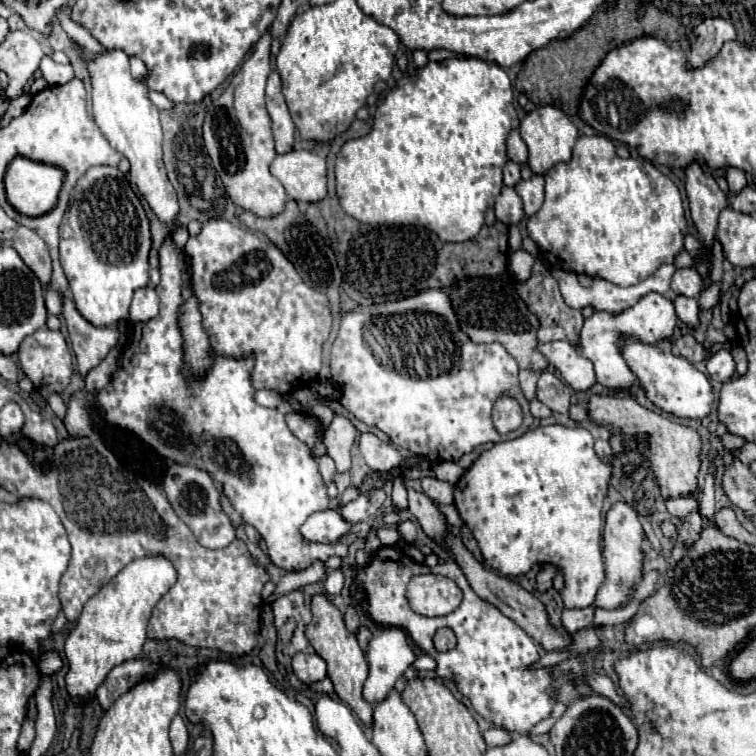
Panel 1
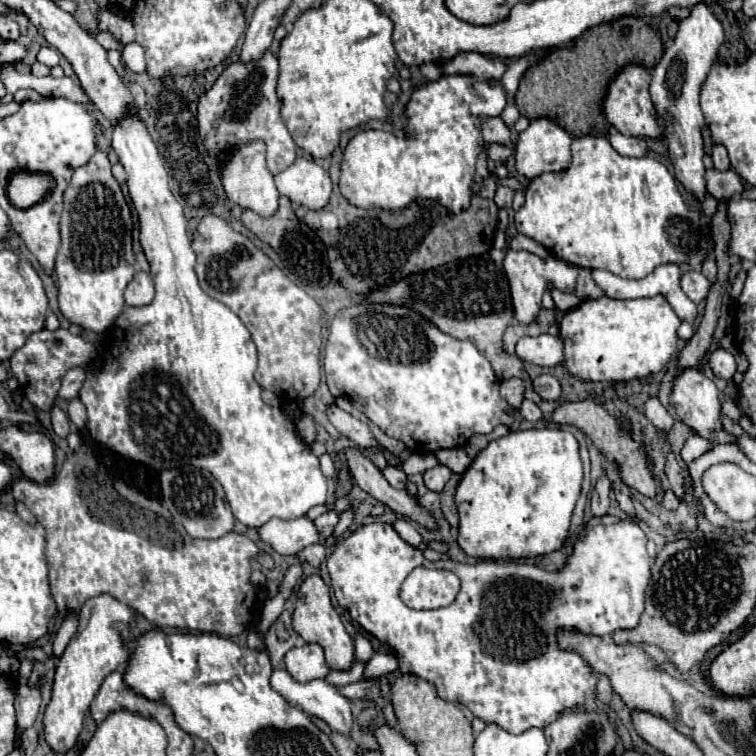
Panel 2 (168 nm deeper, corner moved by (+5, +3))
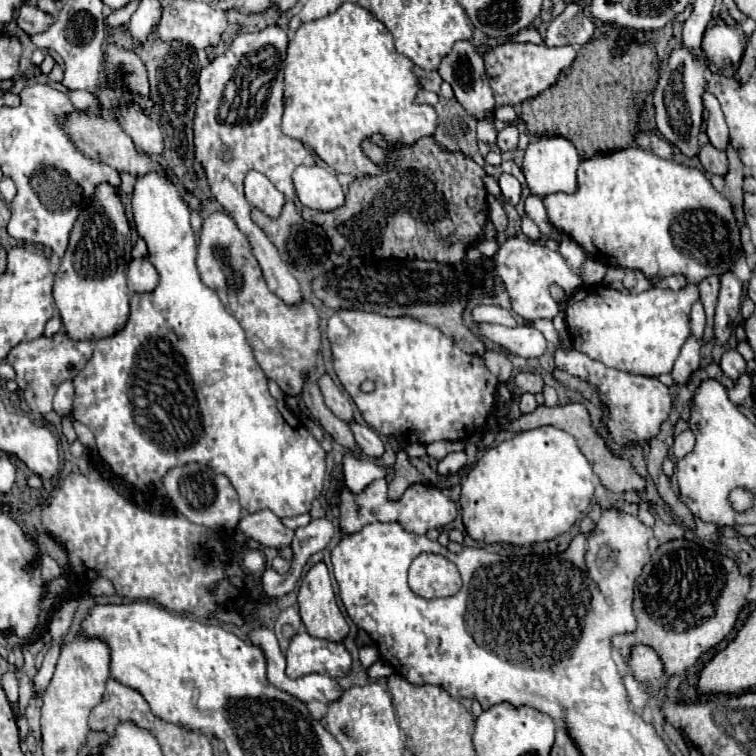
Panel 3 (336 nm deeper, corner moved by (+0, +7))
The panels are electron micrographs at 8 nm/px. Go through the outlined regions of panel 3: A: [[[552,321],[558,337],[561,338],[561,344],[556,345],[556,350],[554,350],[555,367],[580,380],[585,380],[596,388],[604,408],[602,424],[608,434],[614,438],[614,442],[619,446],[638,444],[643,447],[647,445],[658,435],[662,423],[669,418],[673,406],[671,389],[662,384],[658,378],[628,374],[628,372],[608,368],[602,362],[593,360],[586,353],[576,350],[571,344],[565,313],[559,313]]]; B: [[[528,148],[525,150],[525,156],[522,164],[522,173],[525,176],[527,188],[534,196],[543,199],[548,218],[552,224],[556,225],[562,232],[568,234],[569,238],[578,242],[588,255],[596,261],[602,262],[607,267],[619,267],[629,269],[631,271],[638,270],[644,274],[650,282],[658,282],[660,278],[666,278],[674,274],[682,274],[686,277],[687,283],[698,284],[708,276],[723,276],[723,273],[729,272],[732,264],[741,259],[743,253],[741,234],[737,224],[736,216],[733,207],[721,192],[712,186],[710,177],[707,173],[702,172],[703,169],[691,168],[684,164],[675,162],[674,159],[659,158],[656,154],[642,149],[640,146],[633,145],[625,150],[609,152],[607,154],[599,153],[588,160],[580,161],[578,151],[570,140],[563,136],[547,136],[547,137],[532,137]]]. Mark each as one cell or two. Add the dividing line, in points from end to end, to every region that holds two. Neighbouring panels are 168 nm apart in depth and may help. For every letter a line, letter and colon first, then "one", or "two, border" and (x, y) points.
A: one
B: two, border (581, 161), (576, 170), (577, 187), (573, 192), (552, 193), (542, 198)

